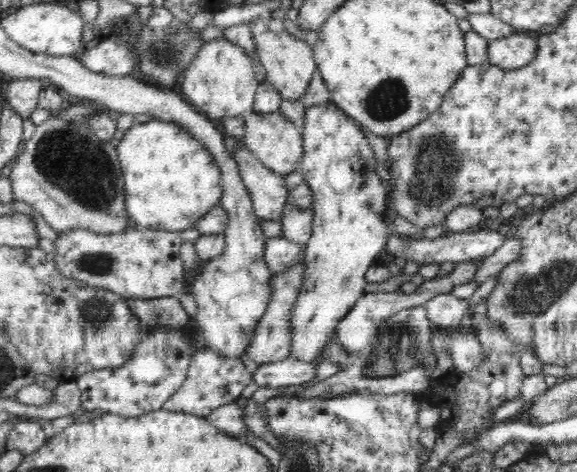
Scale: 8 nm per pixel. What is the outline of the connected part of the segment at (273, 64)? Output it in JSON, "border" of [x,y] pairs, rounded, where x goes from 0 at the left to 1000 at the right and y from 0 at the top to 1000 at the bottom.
{"border":[[[451,36],[433,42],[428,53],[442,89],[444,129],[461,146],[459,169],[475,180],[490,212],[499,216],[520,212],[520,203],[527,199],[549,150],[542,100],[503,72],[489,40]]]}

